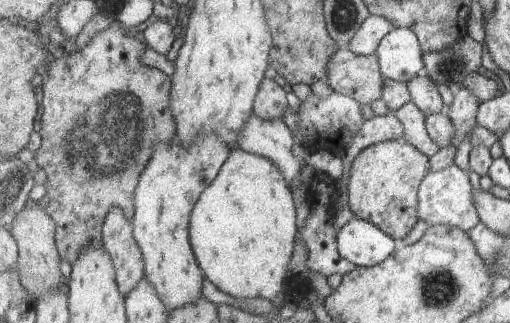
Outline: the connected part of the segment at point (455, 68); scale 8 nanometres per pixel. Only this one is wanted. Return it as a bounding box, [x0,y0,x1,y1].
[424,35,483,92]

